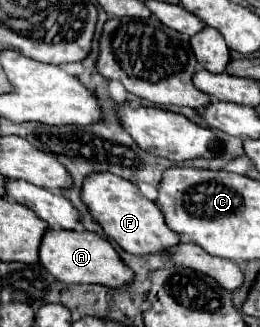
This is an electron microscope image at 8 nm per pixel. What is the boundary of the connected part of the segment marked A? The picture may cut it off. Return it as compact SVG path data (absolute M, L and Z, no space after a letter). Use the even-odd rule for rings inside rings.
M48 229L46 237L40 245L40 263L62 283L78 285L78 283L96 283L110 289L120 289L134 281L132 269L128 269L120 255L114 251L108 239L90 233L90 231L56 231Z

